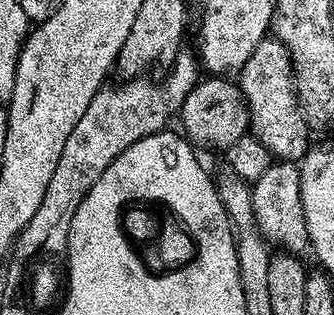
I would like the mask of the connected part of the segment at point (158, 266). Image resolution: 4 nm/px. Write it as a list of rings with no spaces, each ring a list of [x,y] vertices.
[[[116,180],[116,228],[120,228],[120,240],[128,244],[128,252],[136,256],[136,264],[146,268],[144,276],[152,276],[152,280],[180,276],[180,272],[188,272],[188,268],[200,260],[200,236],[196,236],[196,228],[184,220],[184,212],[180,212],[172,200],[164,200],[164,196],[131,196],[128,200],[120,200],[120,180]]]

